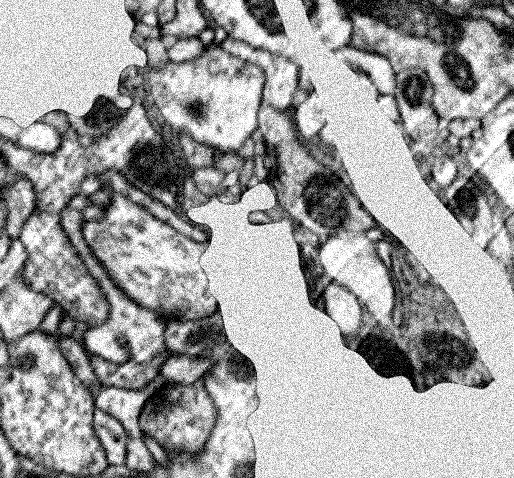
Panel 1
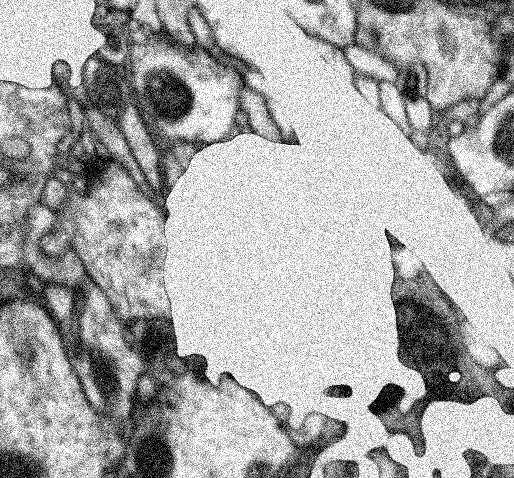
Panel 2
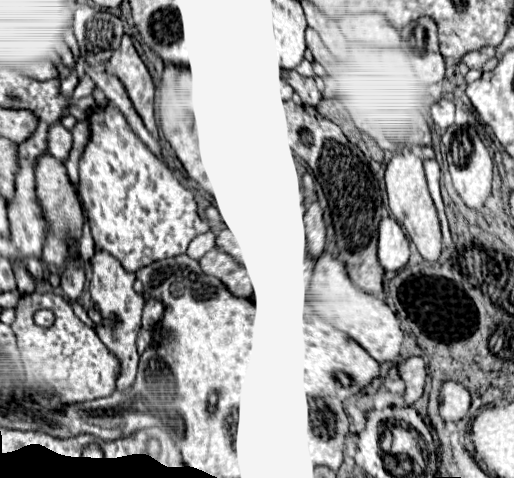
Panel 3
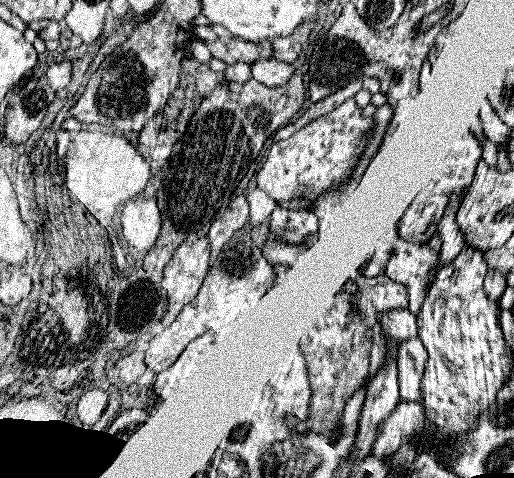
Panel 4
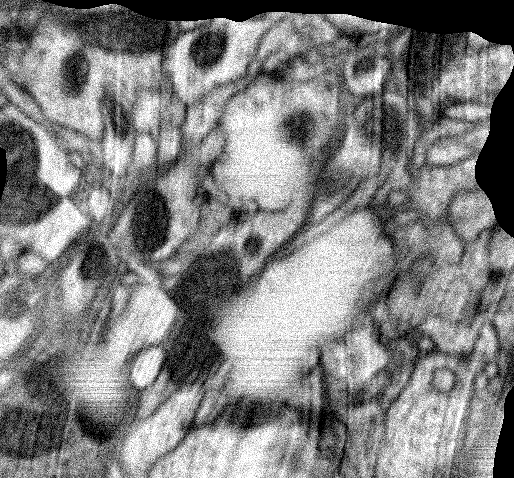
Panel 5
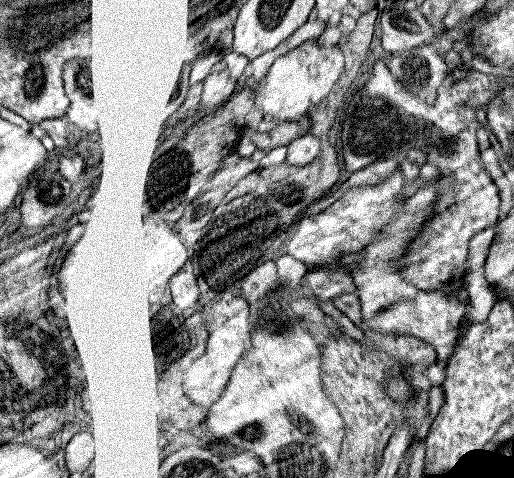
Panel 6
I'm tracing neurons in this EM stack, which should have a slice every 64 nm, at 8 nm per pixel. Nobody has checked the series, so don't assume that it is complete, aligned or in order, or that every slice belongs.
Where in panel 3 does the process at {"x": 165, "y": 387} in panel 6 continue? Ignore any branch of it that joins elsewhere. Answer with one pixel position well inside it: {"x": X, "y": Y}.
{"x": 412, "y": 375}

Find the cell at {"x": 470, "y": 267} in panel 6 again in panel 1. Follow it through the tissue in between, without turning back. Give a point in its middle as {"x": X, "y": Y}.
{"x": 49, "y": 325}

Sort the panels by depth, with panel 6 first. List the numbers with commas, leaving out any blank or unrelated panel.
6, 4, 1, 5, 3, 2

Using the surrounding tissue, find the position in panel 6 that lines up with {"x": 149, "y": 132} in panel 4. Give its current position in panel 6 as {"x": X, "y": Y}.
{"x": 186, "y": 219}

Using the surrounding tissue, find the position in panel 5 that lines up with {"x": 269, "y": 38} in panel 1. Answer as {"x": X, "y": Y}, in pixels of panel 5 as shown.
{"x": 210, "y": 76}

